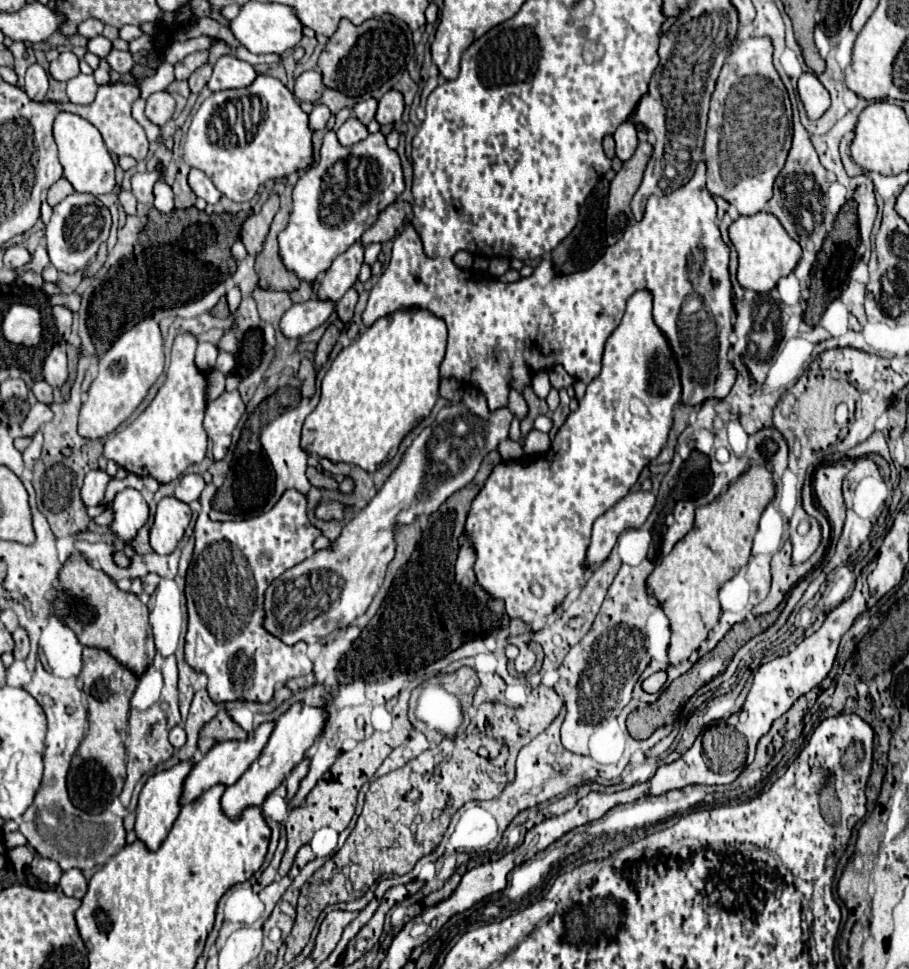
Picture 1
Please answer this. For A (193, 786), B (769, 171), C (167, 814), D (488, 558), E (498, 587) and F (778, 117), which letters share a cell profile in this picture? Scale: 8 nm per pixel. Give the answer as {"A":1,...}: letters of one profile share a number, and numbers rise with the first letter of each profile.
{"A":1,"B":2,"C":3,"D":4,"E":4,"F":2}

